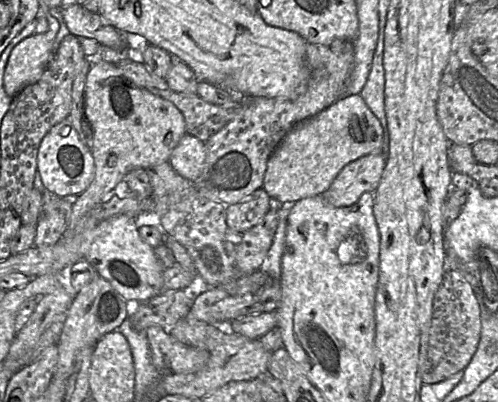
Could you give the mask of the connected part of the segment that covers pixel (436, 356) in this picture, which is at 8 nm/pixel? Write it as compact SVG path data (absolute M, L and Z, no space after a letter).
M446 270L433 299L428 338L421 339L419 375L422 385L442 382L463 371L478 348L480 332L480 308L471 285L460 272Z

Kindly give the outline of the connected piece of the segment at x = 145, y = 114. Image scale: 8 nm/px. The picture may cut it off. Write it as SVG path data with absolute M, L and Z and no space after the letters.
M98 61L86 76L82 98L83 116L91 130L89 149L94 159L94 177L72 203L66 233L74 232L82 218L113 195L116 186L135 168L148 169L168 162L174 148L187 133L182 113L169 101L153 95L126 78L115 65Z

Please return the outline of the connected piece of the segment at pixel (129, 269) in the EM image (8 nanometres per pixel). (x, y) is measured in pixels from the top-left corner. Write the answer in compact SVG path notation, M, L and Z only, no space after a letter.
M121 215L100 222L85 259L126 302L143 303L163 292L164 268L154 249L141 239L133 217Z

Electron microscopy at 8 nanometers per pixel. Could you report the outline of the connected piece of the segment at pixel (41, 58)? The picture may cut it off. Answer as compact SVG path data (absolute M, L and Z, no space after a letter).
M58 23L48 25L52 33L33 34L18 43L10 53L3 76L5 93L14 98L24 87L37 82L54 53Z

